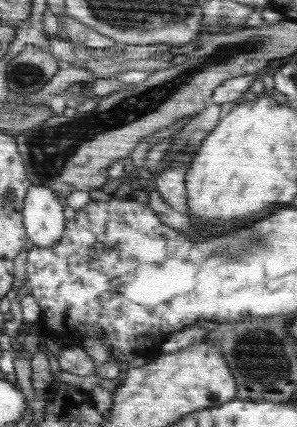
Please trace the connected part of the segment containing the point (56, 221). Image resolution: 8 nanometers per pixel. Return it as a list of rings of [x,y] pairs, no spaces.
[[[31,186],[22,210],[31,246],[51,248],[62,240],[65,216],[59,200],[47,186]]]

